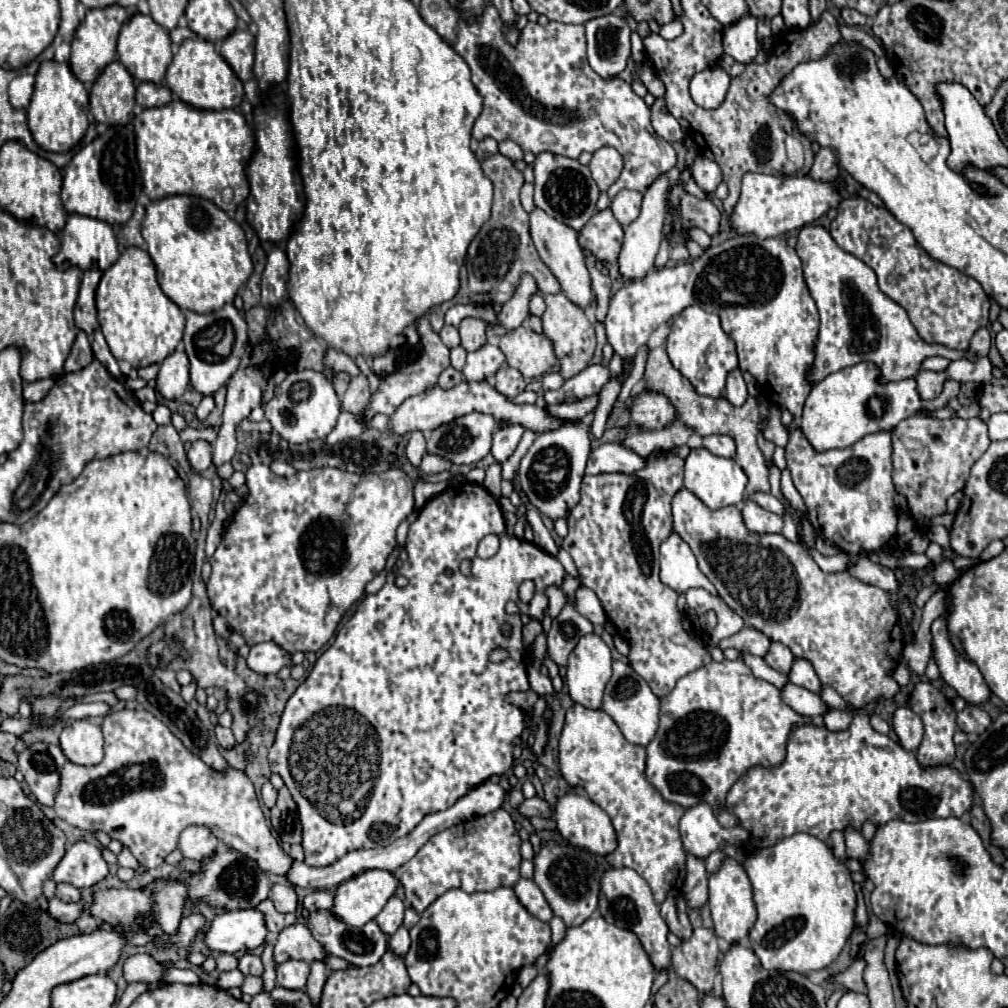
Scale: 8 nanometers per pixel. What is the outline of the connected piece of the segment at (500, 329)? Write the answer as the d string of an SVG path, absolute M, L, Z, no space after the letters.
M525 274L521 278L521 284L517 286L513 298L503 304L501 312L497 314L495 324L487 324L487 338L491 336L503 336L509 330L515 330L523 324L523 320L529 316L529 298L537 292L535 278L531 274Z

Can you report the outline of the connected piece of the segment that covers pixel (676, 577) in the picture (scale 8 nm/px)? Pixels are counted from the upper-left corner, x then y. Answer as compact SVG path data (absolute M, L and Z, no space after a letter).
M671 532L661 542L661 582L671 586L675 592L685 592L689 588L705 588L717 596L715 586L697 568L697 560L691 554L691 548L675 532Z

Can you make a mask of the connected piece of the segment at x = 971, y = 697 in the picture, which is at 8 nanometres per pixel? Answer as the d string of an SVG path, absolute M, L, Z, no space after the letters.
M941 614L931 624L931 636L931 652L941 672L941 678L949 686L953 686L959 692L959 696L965 698L969 704L985 702L991 690L985 684L985 678L979 672L979 668L953 648L947 632L947 614Z

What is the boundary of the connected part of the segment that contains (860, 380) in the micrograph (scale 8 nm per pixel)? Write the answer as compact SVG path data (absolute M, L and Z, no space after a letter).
M871 362L847 366L817 382L805 402L801 430L815 450L825 452L831 448L847 448L861 440L865 434L891 432L901 420L939 408L947 408L949 400L959 394L959 384L947 380L943 392L933 400L919 398L915 378L903 382L881 382L879 368Z

